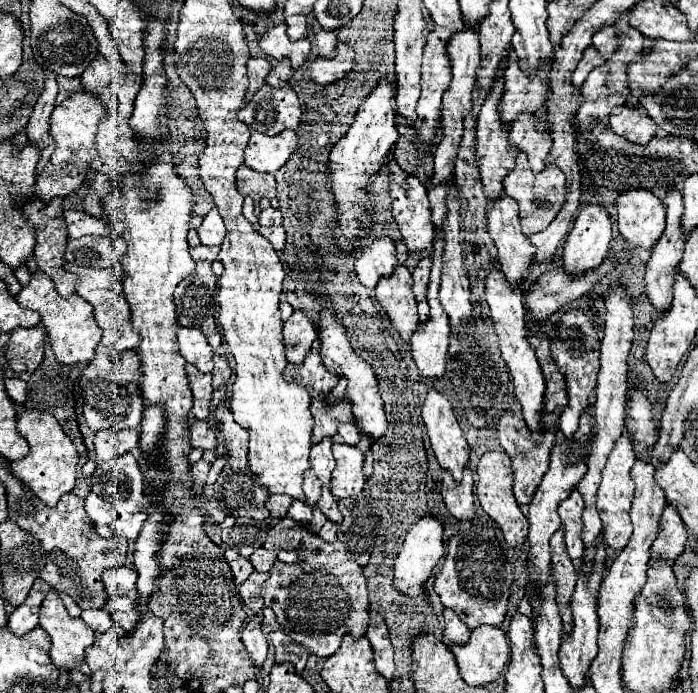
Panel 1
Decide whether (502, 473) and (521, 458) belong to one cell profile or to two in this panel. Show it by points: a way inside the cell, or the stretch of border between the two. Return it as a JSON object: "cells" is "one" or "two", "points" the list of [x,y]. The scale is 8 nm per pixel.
{"cells":"two","points":[[512,466],[514,471],[513,493],[516,502],[518,503],[518,506],[524,508]]}

